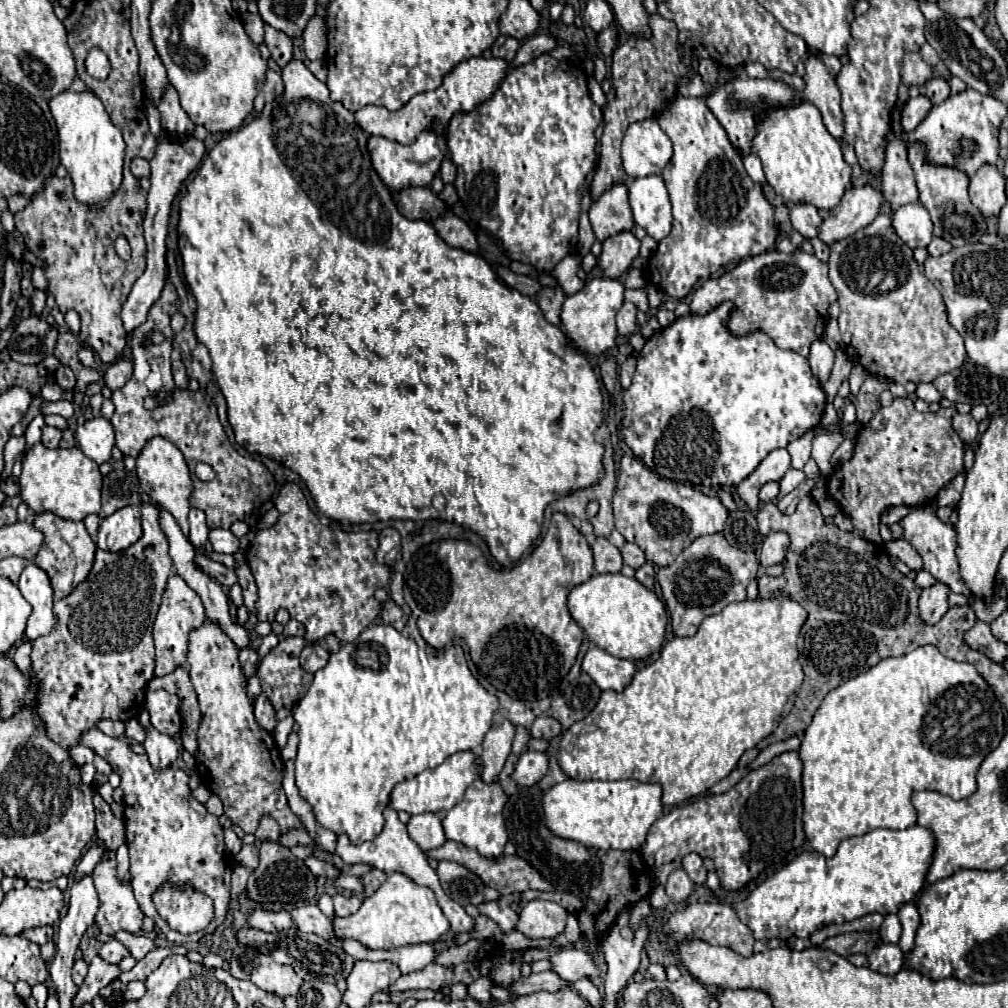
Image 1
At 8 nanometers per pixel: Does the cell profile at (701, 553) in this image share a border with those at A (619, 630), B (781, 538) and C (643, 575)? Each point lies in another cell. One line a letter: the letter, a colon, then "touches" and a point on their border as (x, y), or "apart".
A: touches (664, 603)
B: touches (759, 561)
C: touches (655, 578)

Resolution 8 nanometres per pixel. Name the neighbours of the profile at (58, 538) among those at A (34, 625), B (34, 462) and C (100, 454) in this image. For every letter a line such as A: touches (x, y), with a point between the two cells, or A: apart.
A: touches (48, 578)
B: touches (58, 515)
C: apart

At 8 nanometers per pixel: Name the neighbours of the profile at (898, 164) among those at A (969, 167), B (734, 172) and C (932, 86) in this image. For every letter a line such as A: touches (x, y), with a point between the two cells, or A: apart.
A: touches (898, 139)
B: apart
C: apart

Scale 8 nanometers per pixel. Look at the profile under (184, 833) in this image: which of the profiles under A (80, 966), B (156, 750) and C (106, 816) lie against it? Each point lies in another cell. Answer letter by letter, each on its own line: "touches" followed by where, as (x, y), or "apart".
A: apart
B: touches (156, 769)
C: touches (125, 830)

